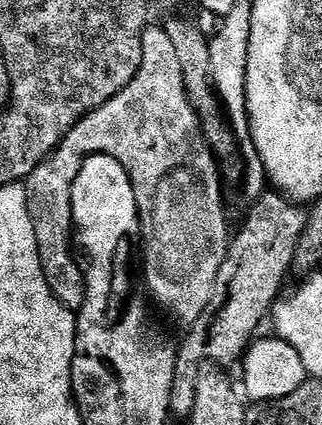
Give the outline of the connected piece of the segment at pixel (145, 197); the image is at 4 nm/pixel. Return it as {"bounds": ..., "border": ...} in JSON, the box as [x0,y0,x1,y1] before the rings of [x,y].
{"bounds":[26,25,230,326],"border":[[[149,25],[142,36],[142,64],[138,68],[138,72],[134,76],[134,80],[130,80],[130,84],[126,88],[122,88],[122,92],[118,92],[118,96],[114,96],[106,104],[102,104],[102,108],[98,108],[94,112],[90,112],[81,120],[65,136],[60,142],[58,149],[47,158],[42,164],[38,164],[38,168],[34,168],[34,172],[26,180],[26,189],[28,192],[28,211],[32,217],[34,224],[34,236],[38,240],[38,256],[42,260],[42,272],[46,272],[46,284],[50,284],[50,288],[54,292],[54,296],[65,306],[66,309],[73,312],[79,311],[80,305],[84,302],[84,274],[80,270],[79,261],[74,257],[74,227],[72,224],[72,189],[74,188],[74,180],[78,180],[78,172],[80,165],[85,158],[91,154],[105,154],[114,160],[118,160],[118,164],[122,164],[122,168],[126,168],[126,172],[132,181],[134,188],[134,196],[136,203],[140,209],[141,219],[148,220],[152,218],[152,226],[148,224],[141,225],[140,238],[142,239],[142,250],[144,246],[144,286],[148,289],[148,294],[165,310],[168,314],[173,314],[178,321],[191,326],[202,316],[202,312],[206,312],[206,308],[210,304],[210,296],[214,296],[214,284],[218,280],[218,268],[222,268],[222,260],[226,260],[228,255],[228,244],[230,241],[230,230],[228,234],[228,218],[224,215],[224,198],[220,195],[220,170],[216,167],[218,162],[217,155],[213,154],[211,146],[204,139],[204,127],[200,124],[200,117],[194,112],[194,108],[188,99],[186,92],[186,84],[182,80],[182,64],[178,64],[178,52],[174,48],[174,44],[170,40],[167,29],[163,25]]]}

